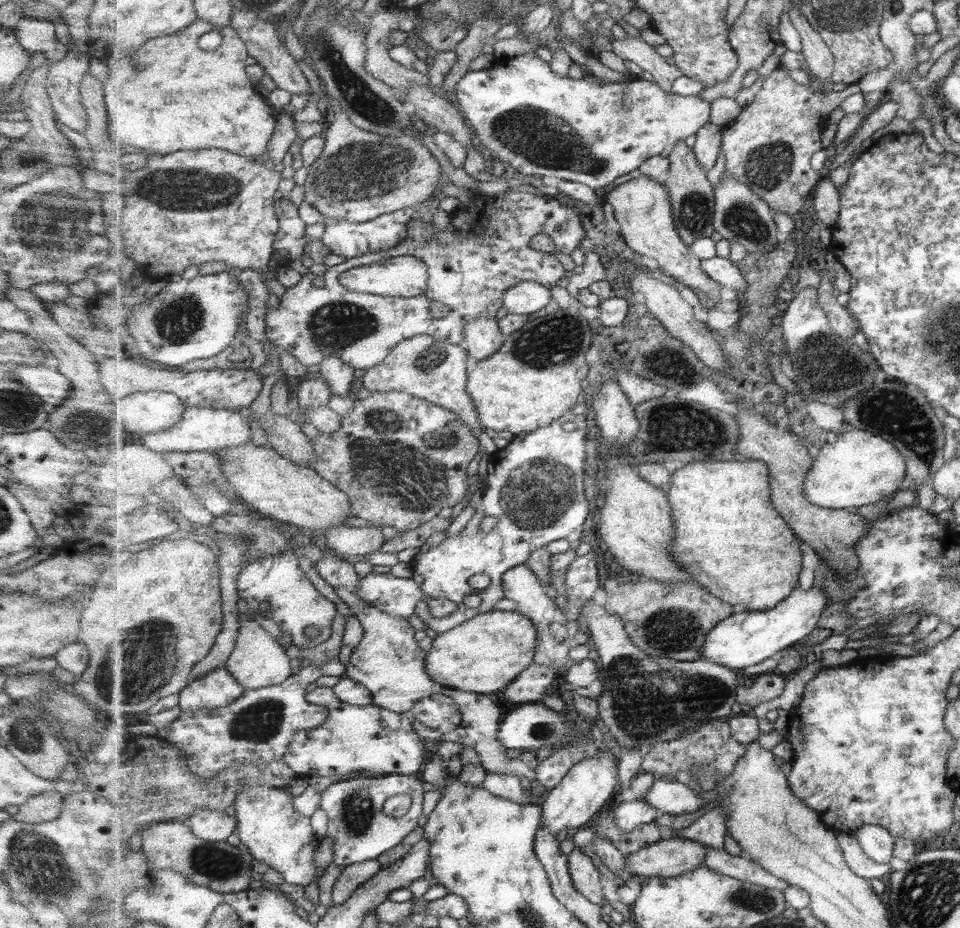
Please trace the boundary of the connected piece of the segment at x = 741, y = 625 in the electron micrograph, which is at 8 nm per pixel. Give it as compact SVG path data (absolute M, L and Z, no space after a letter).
M797 585L791 596L781 601L775 608L761 611L745 610L735 613L715 626L708 634L701 656L705 660L728 666L734 671L765 662L767 658L777 656L779 650L790 648L809 636L817 628L821 616L827 608L829 597L823 587L805 590Z

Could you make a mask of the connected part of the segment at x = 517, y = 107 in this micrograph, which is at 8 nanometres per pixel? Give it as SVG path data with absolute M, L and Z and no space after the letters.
M529 53L521 54L520 57L500 58L495 63L495 66L486 70L470 71L459 81L454 93L458 102L457 107L462 111L469 126L472 128L477 142L486 152L492 151L493 154L497 154L497 159L509 162L513 168L517 168L523 174L538 177L551 176L561 180L581 182L595 190L603 188L603 186L609 186L617 178L639 169L645 160L659 156L663 150L669 149L678 140L697 134L711 120L711 103L701 99L699 95L681 96L680 94L669 93L653 80L649 81L640 78L629 78L620 83L598 83L585 78L573 79L567 75L556 74L550 62L545 62L539 56L531 56Z

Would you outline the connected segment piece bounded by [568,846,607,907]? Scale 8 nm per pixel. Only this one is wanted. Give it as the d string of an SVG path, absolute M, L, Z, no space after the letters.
M575 846L568 854L569 870L574 886L586 898L589 898L594 904L603 907L605 903L605 894L603 894L603 884L601 884L601 872L593 864L591 856L581 852L581 847Z

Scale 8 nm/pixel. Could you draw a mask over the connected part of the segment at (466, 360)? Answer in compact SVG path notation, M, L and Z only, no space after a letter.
M417 335L400 342L380 365L365 371L358 384L371 394L399 391L416 395L417 398L443 406L459 415L469 429L484 432L486 427L480 422L479 411L468 394L468 371L471 365L468 351L461 344L440 341L429 335Z

